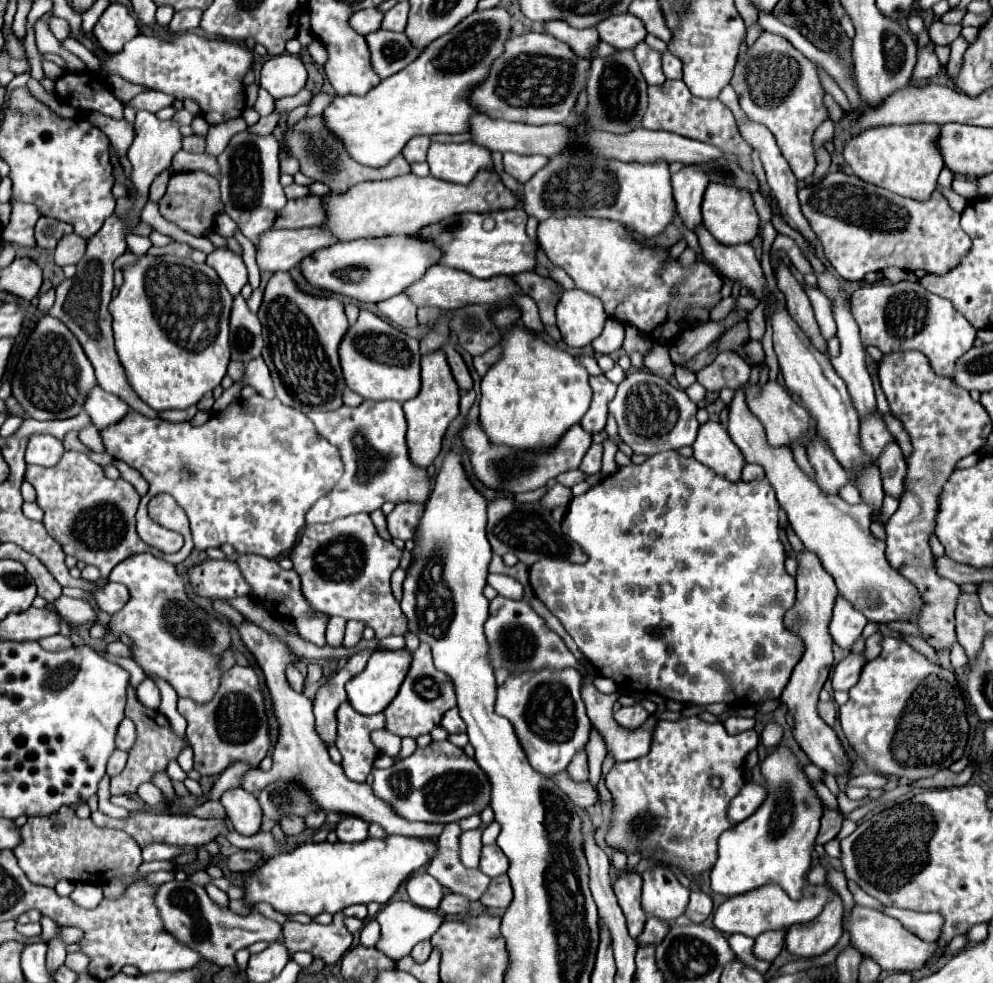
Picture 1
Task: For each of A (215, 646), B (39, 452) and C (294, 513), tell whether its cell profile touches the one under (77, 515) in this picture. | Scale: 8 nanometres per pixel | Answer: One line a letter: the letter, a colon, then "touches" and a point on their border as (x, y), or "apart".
A: touches (142, 552)
B: touches (47, 466)
C: touches (149, 544)

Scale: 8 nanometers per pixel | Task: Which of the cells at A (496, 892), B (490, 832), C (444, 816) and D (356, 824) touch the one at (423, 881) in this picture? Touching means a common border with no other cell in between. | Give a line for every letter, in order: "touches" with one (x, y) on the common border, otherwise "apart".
A: apart
B: apart
C: apart
D: apart

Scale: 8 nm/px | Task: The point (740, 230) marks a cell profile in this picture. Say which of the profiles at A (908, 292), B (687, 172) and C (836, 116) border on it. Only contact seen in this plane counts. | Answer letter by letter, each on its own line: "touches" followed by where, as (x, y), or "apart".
A: apart
B: touches (701, 203)
C: apart

